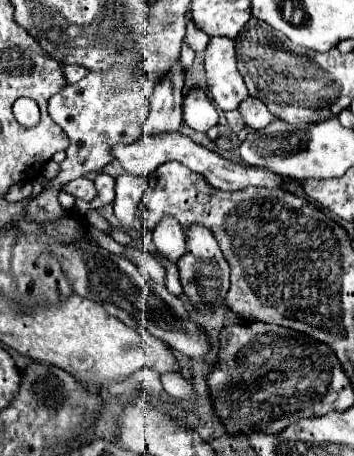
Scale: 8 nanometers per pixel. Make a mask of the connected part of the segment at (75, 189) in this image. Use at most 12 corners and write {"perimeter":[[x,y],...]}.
{"perimeter":[[87,177],[75,179],[63,187],[71,195],[93,201],[95,183]]}

